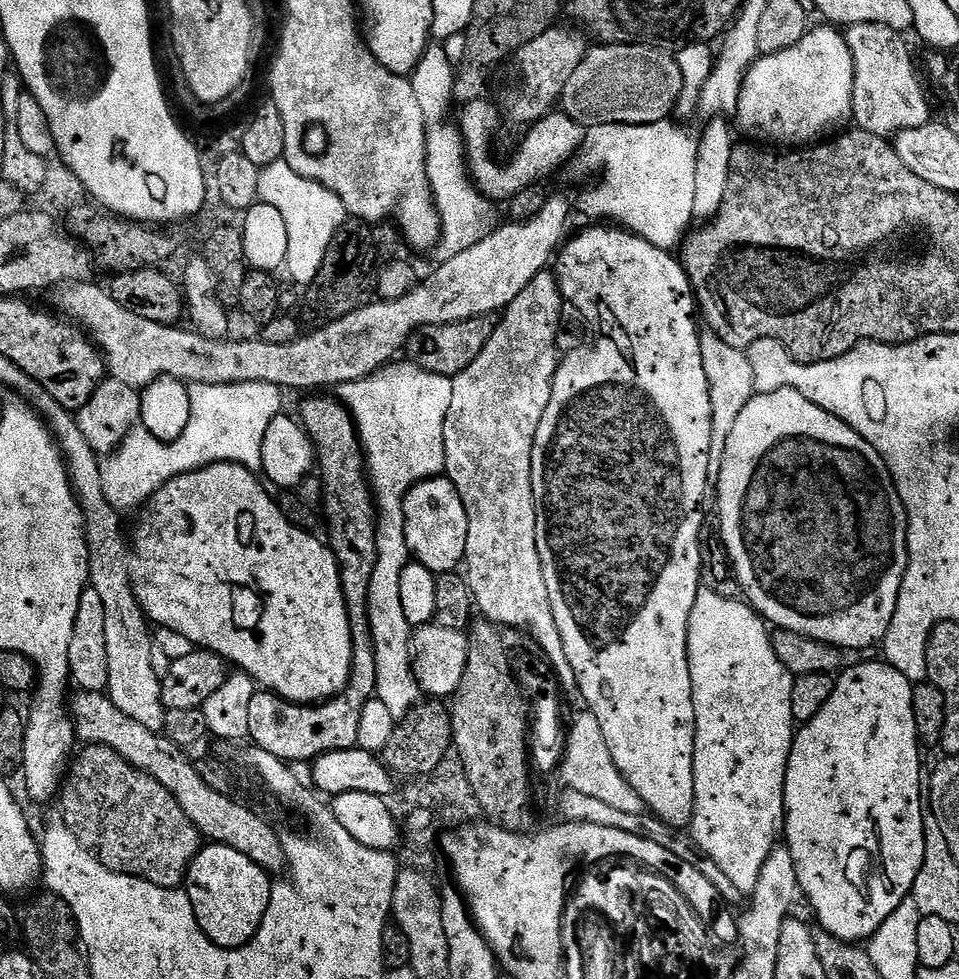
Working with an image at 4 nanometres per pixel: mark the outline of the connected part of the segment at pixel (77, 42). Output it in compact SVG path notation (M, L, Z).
M80 16L56 20L48 28L48 36L44 36L44 80L63 100L79 104L97 100L108 88L108 80L112 80L112 56L108 56L108 44L104 44L100 28L89 20L80 20Z

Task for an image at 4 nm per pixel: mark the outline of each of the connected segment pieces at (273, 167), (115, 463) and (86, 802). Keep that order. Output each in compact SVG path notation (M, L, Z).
M284 159L260 169L258 190L259 201L281 211L286 221L289 245L285 269L290 272L291 281L298 286L312 284L322 268L333 238L341 225L347 223L345 204L329 188L295 173Z
M234 382L233 384L194 384L188 389L190 394L190 422L186 426L186 430L182 434L182 438L178 438L169 444L163 444L158 438L154 438L154 434L150 434L150 430L146 430L143 426L137 426L130 430L130 434L126 434L126 438L116 447L116 451L109 456L103 457L100 462L102 470L102 490L106 494L106 499L110 501L110 506L114 506L121 514L128 514L135 508L143 509L145 505L151 501L152 495L162 486L166 486L166 482L170 482L174 478L178 478L182 474L192 472L195 468L205 468L208 464L241 464L243 468L249 468L252 472L259 473L262 469L262 438L266 438L266 429L270 427L270 422L274 422L274 418L281 415L284 404L285 393L278 386L274 386L270 382Z
M100 744L85 745L69 767L58 793L59 804L59 815L64 817L74 838L78 838L87 852L95 852L102 866L127 876L142 878L146 882L154 882L154 886L163 888L179 888L187 881L188 868L202 847L200 831L184 817L177 799L157 779L130 766L116 751Z

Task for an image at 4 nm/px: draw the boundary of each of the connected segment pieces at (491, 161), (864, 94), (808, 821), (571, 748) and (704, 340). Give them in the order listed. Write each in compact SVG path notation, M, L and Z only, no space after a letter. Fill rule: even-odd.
M491 99L475 100L463 105L464 112L458 119L458 127L464 133L464 151L468 158L468 170L483 196L493 202L507 202L527 188L535 188L547 176L552 176L560 167L567 165L584 141L585 129L563 110L553 110L527 129L520 153L509 164L499 164L492 153L492 139L500 128L500 116Z
M870 24L849 27L846 35L856 75L851 114L851 119L856 120L855 127L875 136L892 138L902 130L914 130L930 123L928 100L905 37L886 26Z
M886 662L880 664L856 664L845 667L836 676L836 689L830 694L830 702L814 714L814 718L803 725L795 733L790 762L786 770L786 786L784 787L784 826L783 831L788 832L786 846L794 858L794 866L798 874L800 891L803 899L808 899L810 907L816 911L816 920L821 929L829 932L834 938L849 942L864 942L871 938L879 927L886 922L890 914L898 909L904 899L911 897L914 878L918 878L918 870L922 870L922 858L926 850L924 841L924 817L926 810L920 801L920 751L922 745L916 737L914 726L914 706L912 705L913 684L898 670L894 670Z
M580 710L572 720L572 729L570 726L566 735L562 771L564 770L564 784L567 787L578 790L587 797L598 798L604 805L622 810L623 813L642 815L646 812L642 798L638 798L634 786L630 786L630 782L622 778L618 766L614 766L614 758L610 758L606 738L602 735L602 726L598 726L598 718L594 718L592 712Z
M704 330L700 333L702 346L702 364L706 366L706 380L710 382L710 398L712 399L712 433L710 434L710 470L709 477L719 477L722 470L722 458L726 454L726 438L734 430L738 422L738 414L756 395L754 386L754 370L748 361L747 351L726 346L718 334Z

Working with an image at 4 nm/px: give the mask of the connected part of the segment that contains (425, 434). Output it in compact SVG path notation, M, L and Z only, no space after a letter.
M393 362L385 364L372 376L354 382L346 382L338 389L340 403L348 408L352 421L356 424L356 433L360 436L360 447L364 450L364 458L368 469L368 478L372 486L372 495L376 506L376 545L378 546L378 562L374 566L374 578L370 578L370 594L368 595L368 613L370 614L370 630L374 634L374 658L378 662L376 675L375 699L386 702L390 714L403 718L421 703L420 683L412 674L412 633L414 625L406 622L406 613L402 611L402 570L410 562L406 530L404 529L404 499L406 494L420 483L444 472L444 423L446 410L450 410L450 394L452 393L452 377L442 374L430 374L430 370L422 370L411 362Z

